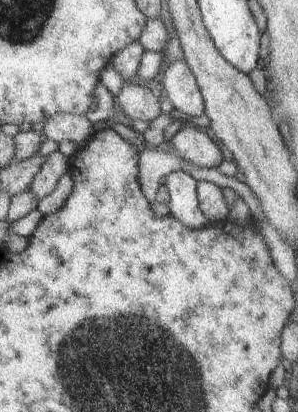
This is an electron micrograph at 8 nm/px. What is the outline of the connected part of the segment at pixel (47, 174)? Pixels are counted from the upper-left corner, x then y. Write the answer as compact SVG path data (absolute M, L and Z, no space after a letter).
M60 150L54 151L45 157L42 169L34 176L30 191L36 195L36 201L48 197L64 173L68 172L68 158Z

